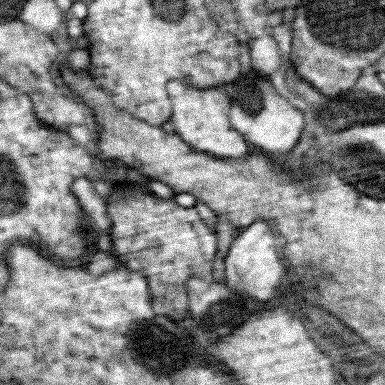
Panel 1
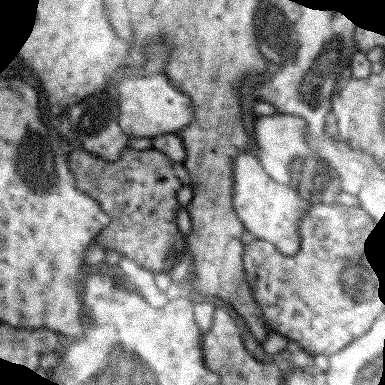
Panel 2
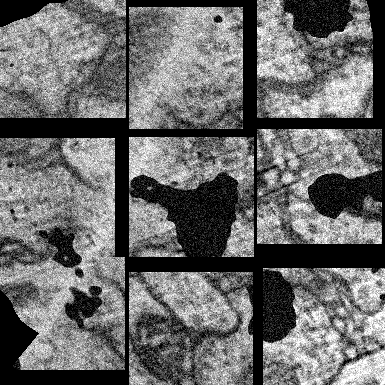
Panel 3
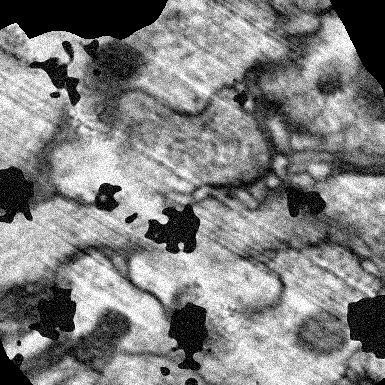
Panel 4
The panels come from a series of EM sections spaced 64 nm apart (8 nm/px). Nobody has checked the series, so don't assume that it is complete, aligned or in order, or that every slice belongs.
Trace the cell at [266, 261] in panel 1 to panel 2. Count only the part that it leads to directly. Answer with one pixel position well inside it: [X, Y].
[150, 107]

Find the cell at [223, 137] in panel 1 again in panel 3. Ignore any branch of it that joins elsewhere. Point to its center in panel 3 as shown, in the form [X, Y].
[196, 301]

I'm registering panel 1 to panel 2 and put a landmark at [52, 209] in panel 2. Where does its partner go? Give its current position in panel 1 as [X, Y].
[125, 317]

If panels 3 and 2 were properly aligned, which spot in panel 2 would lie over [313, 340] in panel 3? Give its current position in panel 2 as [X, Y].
[312, 319]

